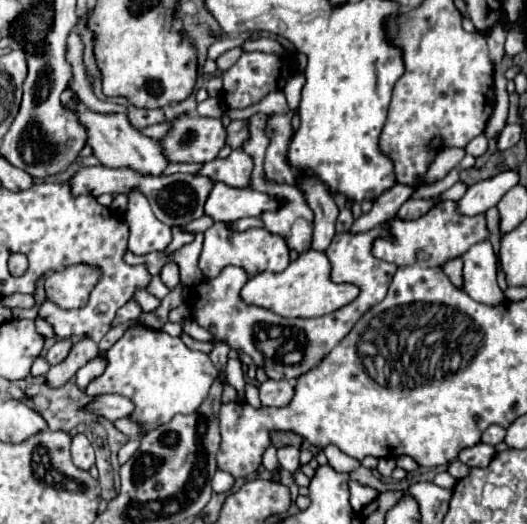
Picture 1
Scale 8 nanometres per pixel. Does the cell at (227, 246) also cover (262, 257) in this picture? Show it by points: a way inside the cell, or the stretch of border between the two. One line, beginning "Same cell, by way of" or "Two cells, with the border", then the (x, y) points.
Same cell, by way of (238, 255)

